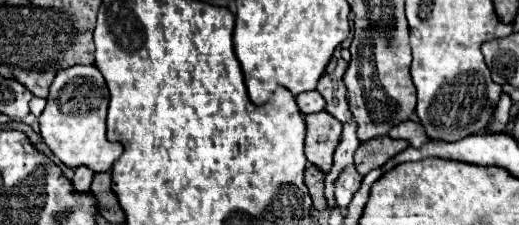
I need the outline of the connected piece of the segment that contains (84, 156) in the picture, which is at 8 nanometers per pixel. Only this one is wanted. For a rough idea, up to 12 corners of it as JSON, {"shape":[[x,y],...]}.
{"shape":[[95,66],[57,72],[39,116],[63,164],[107,172],[107,84]]}

